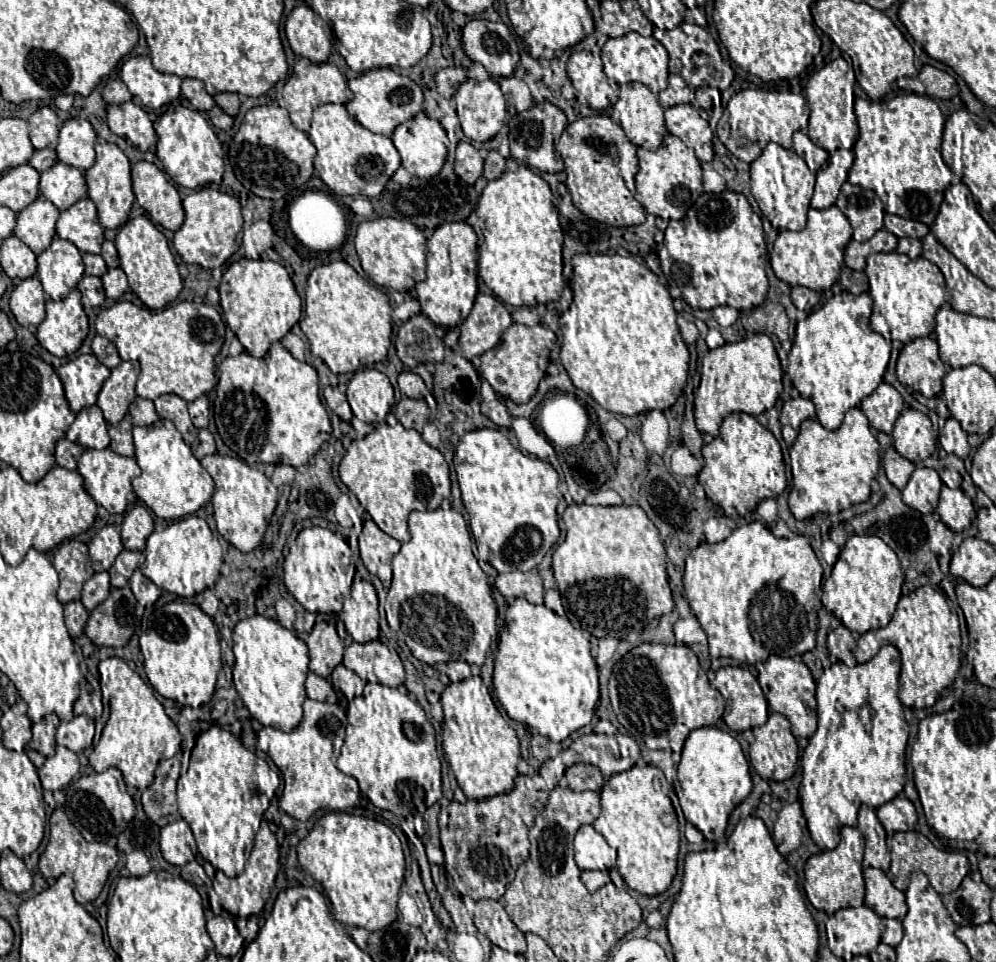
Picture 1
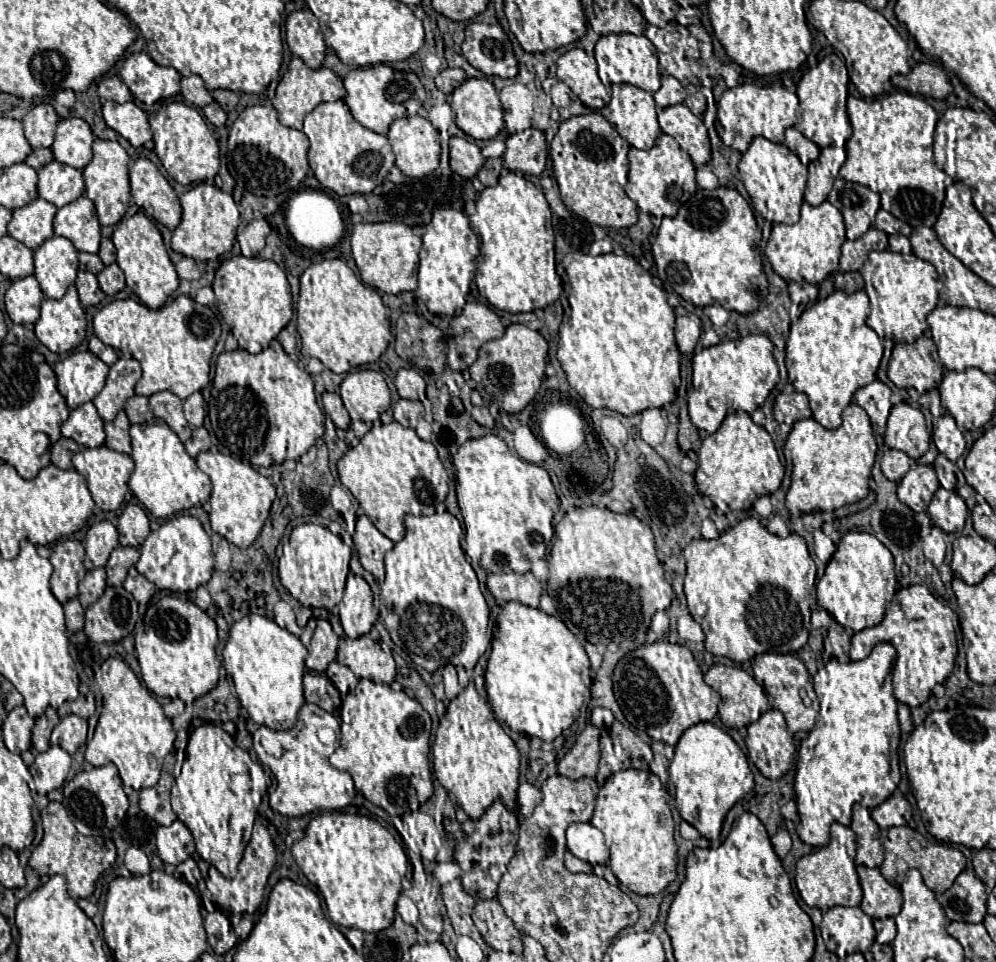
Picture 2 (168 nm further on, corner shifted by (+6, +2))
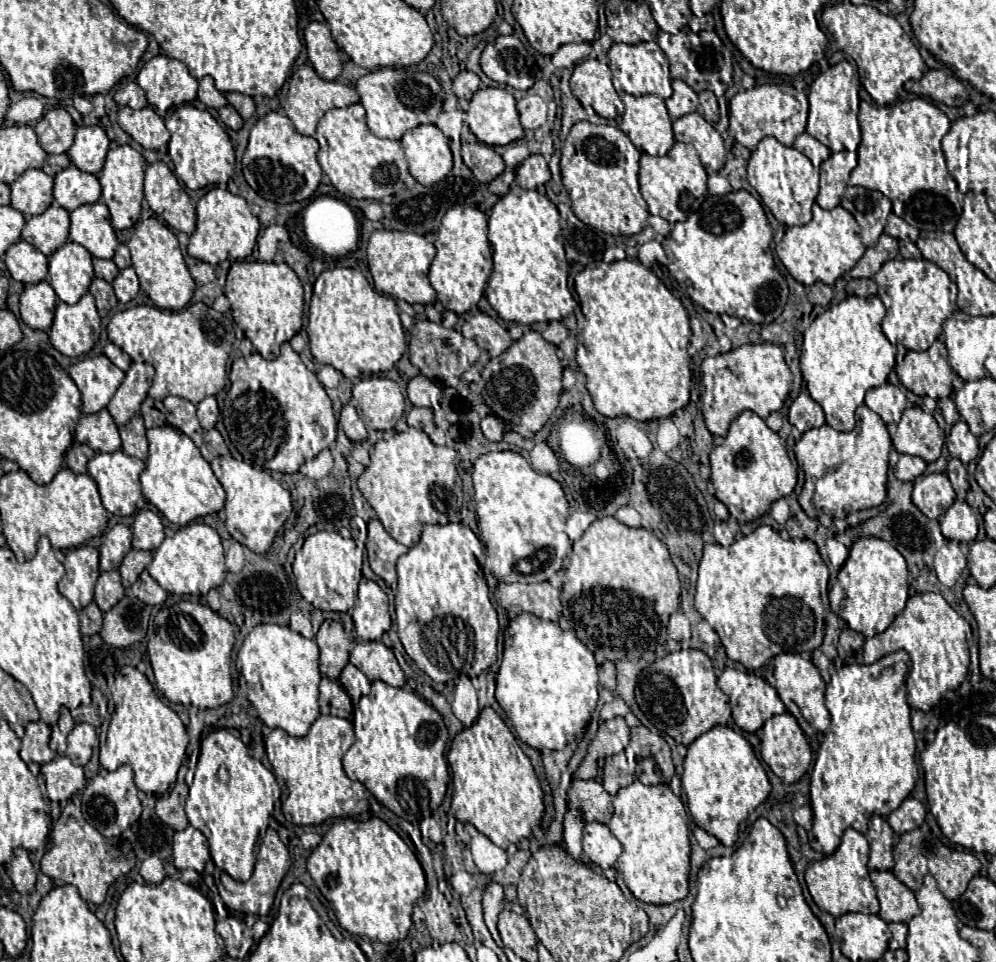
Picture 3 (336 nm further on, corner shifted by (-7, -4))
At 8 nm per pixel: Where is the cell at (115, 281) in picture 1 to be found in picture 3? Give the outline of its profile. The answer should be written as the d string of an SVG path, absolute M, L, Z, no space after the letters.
M126 267L120 271L120 275L114 279L114 291L116 291L116 297L120 303L128 303L130 299L134 299L138 295L140 285L138 285L136 271L132 267Z

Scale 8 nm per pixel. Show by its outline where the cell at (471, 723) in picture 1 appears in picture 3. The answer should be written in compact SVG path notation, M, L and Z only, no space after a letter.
M492 707L482 709L476 723L456 735L448 751L452 769L452 813L458 821L474 825L500 849L520 845L544 817L544 793L530 759L516 743L512 731Z

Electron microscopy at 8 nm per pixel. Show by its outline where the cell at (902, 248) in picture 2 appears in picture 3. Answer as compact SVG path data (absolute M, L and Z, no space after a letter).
M900 241L900 255L904 259L920 259L922 257L918 247L912 241Z

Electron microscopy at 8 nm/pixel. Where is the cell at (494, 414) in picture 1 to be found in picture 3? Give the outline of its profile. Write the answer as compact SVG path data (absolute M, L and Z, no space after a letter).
M488 415L482 419L480 423L482 427L482 433L488 441L502 441L502 435L504 435L504 421L502 419L496 419L496 415Z

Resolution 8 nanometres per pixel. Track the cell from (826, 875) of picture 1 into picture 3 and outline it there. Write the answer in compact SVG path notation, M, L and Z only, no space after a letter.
M846 829L840 847L832 855L828 855L828 857L812 863L806 869L806 885L808 885L808 891L810 891L812 899L814 899L814 903L822 911L828 911L834 917L840 917L840 915L852 913L852 911L856 911L856 913L878 913L880 907L878 907L878 899L876 899L876 889L874 889L874 885L870 881L869 870L866 867L868 865L869 853L870 848L866 837L862 833L858 833L858 831L854 831L854 829Z

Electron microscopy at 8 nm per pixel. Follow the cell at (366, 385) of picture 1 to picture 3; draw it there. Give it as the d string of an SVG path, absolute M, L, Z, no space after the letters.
M362 379L351 392L357 413L368 428L390 431L404 415L404 397L398 383L392 379Z

